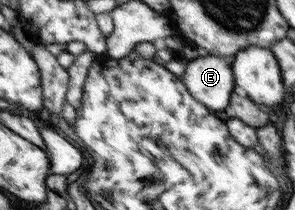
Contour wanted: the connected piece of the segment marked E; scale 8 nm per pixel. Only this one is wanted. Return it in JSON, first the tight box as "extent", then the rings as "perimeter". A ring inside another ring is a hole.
{"extent":[181,54,233,114],"perimeter":[[[208,54],[185,61],[181,78],[189,93],[208,110],[224,114],[224,106],[229,104],[233,75],[231,63],[232,57]]]}

